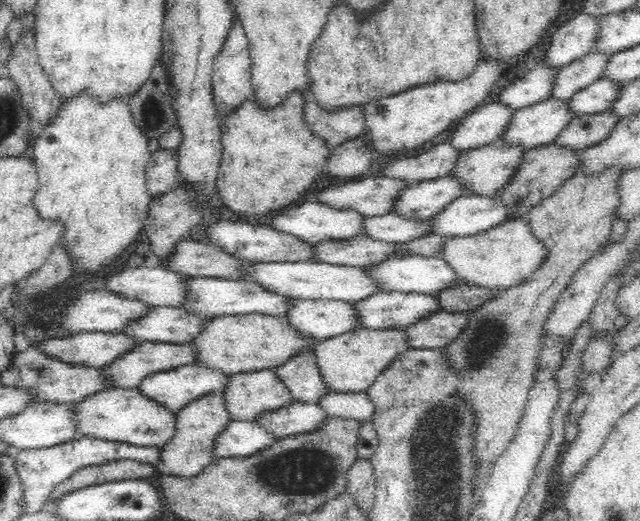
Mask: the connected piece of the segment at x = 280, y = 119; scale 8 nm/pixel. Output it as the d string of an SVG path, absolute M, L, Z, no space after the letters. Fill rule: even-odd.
M235 19L222 50L213 62L211 76L212 96L218 118L221 121L221 143L223 146L217 188L220 198L222 198L222 204L228 210L232 210L234 214L240 214L240 216L248 216L248 218L244 218L245 221L261 223L276 212L296 205L298 198L305 196L308 188L316 182L316 178L325 173L325 166L331 154L322 140L314 137L304 126L302 108L307 98L300 93L290 93L290 98L286 98L284 102L272 110L262 109L254 103L250 66L248 39L240 21Z

